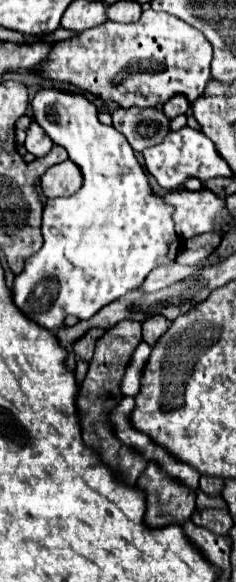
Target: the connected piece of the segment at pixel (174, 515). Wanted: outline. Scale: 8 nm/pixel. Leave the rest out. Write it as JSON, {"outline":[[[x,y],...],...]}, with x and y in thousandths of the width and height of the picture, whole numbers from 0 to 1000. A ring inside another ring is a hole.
{"outline":[[[648,794],[623,797],[589,818],[581,838],[614,845],[623,876],[606,897],[623,907],[699,907],[716,900],[775,904],[826,880],[826,849],[716,821]]]}

